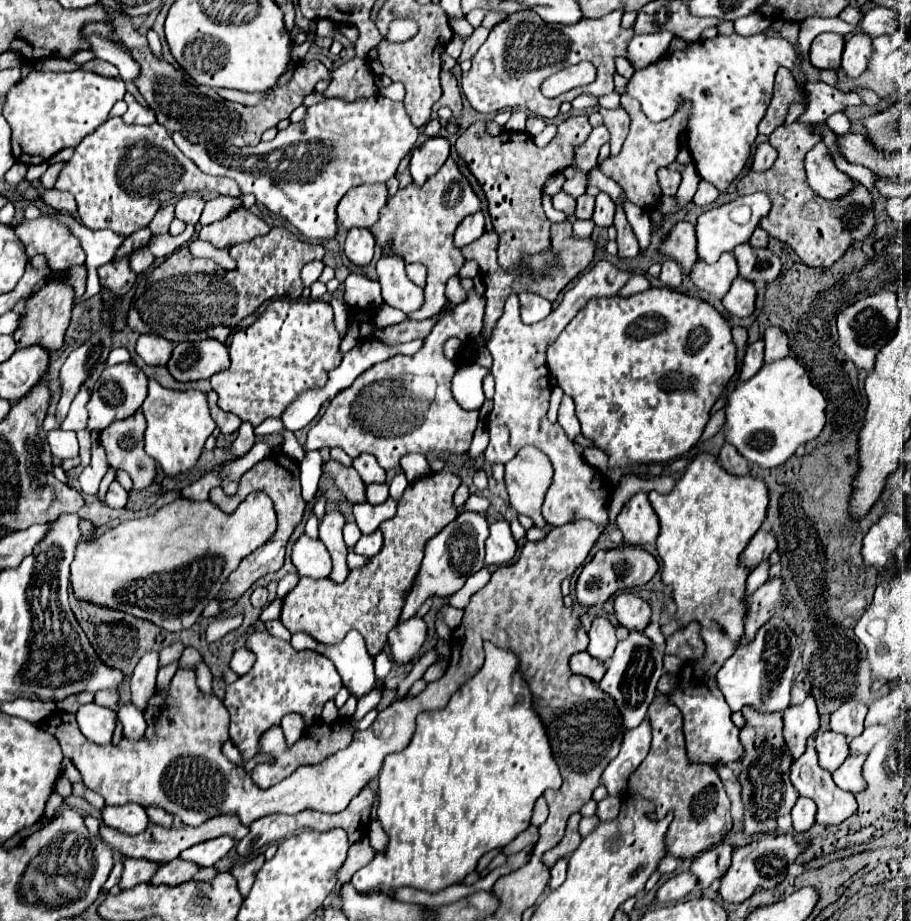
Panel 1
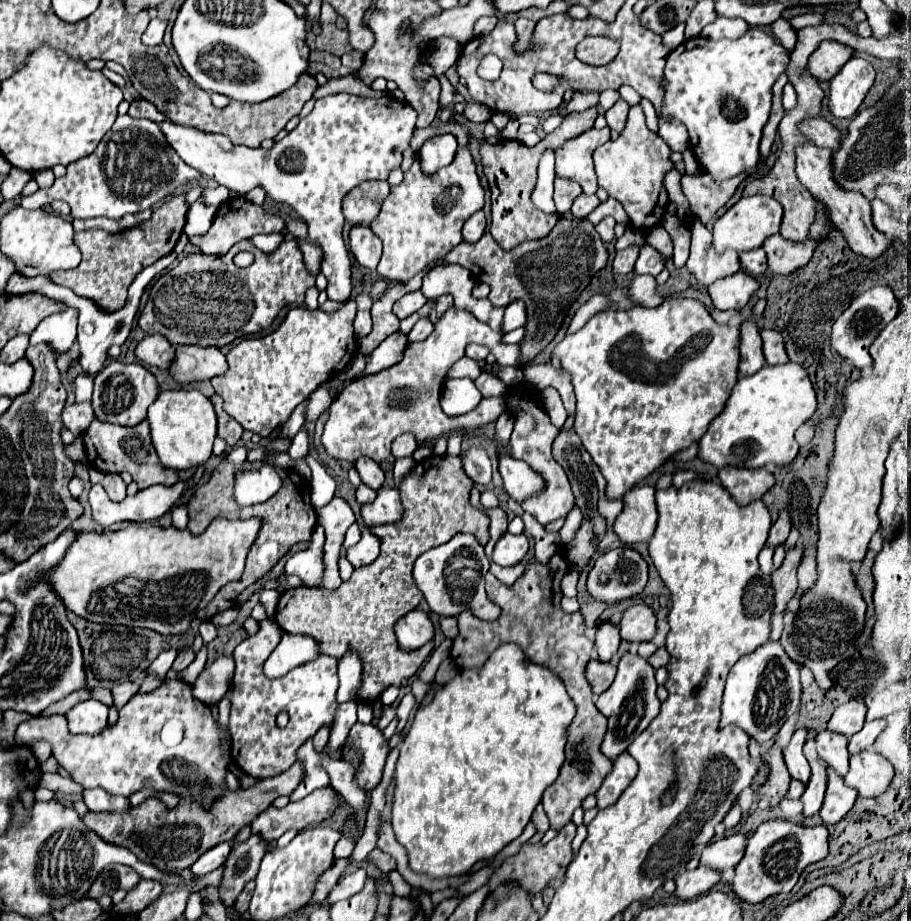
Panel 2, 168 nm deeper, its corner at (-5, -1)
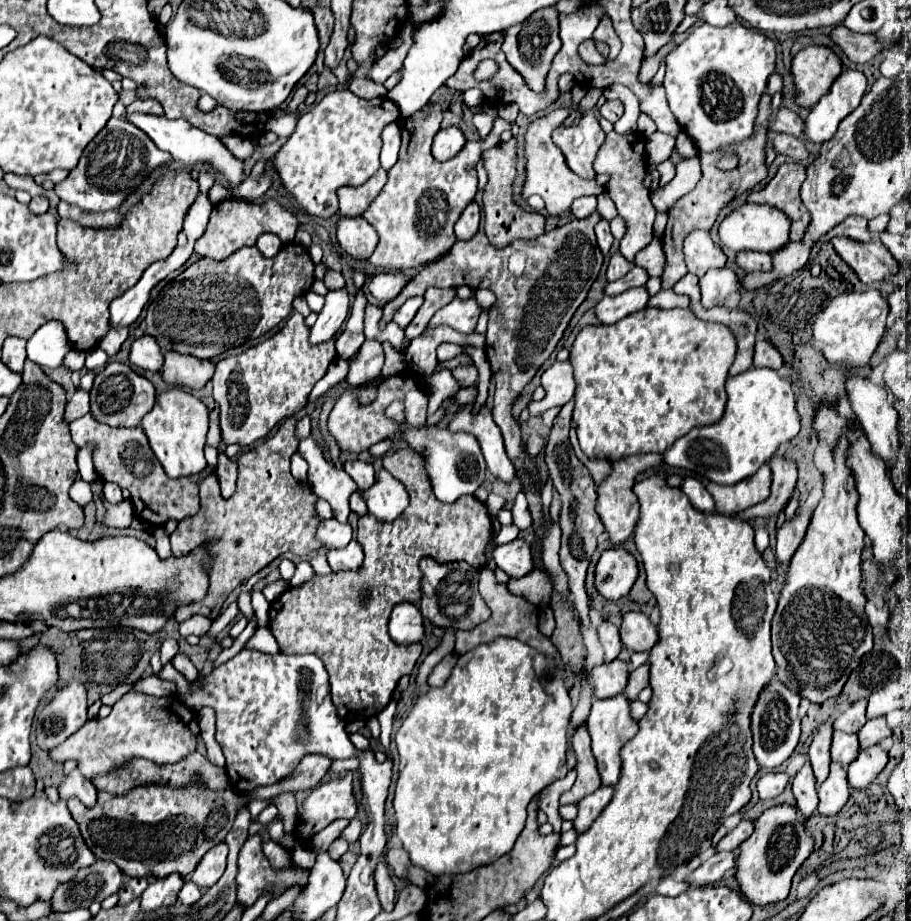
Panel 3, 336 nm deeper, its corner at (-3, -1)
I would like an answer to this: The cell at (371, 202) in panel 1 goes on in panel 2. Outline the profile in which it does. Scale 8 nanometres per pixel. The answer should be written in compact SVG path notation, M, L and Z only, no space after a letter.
M370 180L370 182L362 182L360 186L356 186L354 190L350 190L342 202L342 210L344 216L350 224L370 224L380 208L384 198L390 194L390 184L382 182L382 180Z

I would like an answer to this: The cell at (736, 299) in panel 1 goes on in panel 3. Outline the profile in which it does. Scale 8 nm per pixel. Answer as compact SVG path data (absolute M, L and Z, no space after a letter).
M712 268L700 278L700 292L702 292L702 306L722 306L724 298L740 288L738 276L730 268Z

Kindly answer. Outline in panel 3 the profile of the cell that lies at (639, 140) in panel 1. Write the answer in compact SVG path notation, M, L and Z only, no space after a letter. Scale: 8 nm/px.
M616 132L606 134L606 140L600 146L594 160L594 170L598 174L610 174L608 194L614 200L618 214L628 224L628 230L624 238L620 240L620 254L628 262L634 262L634 256L652 242L652 224L654 224L656 210L648 198L648 190L642 186L642 178L646 174L644 162L646 162L646 138L638 132L636 134L616 134Z

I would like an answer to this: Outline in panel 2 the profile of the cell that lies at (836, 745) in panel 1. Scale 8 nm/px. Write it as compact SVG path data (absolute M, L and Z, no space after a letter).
M820 732L816 736L816 752L818 756L836 770L836 774L844 776L848 772L848 738L836 732Z

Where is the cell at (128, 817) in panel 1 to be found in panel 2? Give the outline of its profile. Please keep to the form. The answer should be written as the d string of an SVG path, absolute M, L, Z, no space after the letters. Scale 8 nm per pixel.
M84 790L84 802L92 812L128 812L130 800L106 794L104 790Z

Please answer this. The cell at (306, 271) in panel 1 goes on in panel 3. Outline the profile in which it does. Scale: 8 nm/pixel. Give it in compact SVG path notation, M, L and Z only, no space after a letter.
M264 233L258 237L256 246L262 252L262 256L274 256L280 250L280 240L272 233Z

